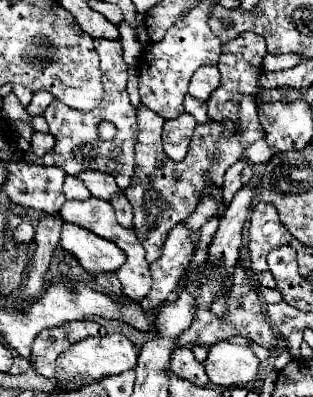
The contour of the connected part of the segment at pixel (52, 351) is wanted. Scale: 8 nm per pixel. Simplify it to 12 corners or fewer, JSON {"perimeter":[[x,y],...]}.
{"perimeter":[[92,320],[42,330],[32,342],[32,368],[52,378],[58,354],[88,336],[106,336]]}

